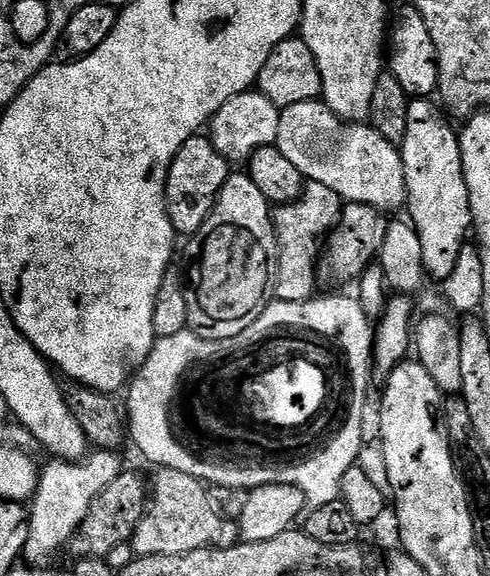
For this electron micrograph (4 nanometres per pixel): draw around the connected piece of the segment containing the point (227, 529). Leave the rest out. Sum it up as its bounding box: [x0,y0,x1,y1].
[132,468,240,557]

